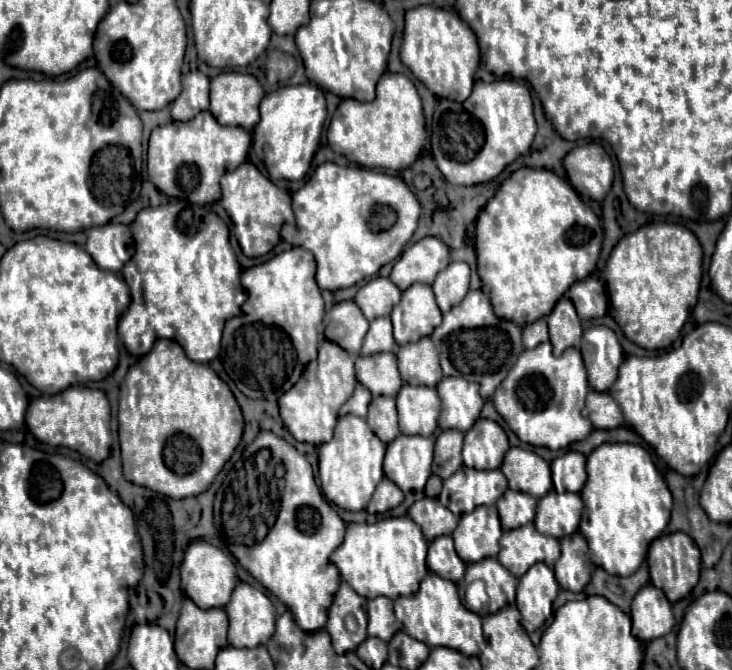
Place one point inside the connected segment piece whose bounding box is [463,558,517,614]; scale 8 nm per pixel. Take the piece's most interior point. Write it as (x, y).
(501, 585)

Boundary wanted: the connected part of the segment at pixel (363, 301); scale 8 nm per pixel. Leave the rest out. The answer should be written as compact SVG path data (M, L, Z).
M377 276L359 288L355 296L355 304L371 322L379 316L389 316L393 306L399 302L399 298L401 298L401 290L389 278Z

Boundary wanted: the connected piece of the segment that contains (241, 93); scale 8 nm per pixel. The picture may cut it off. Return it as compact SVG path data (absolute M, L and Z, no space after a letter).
M223 72L211 80L211 114L221 126L243 126L253 130L259 122L263 88L255 76Z

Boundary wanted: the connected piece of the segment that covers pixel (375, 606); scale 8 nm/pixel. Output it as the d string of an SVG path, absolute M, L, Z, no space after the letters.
M379 596L369 600L367 616L369 616L369 636L381 638L383 642L389 642L393 634L401 630L401 622L393 614L391 598Z

